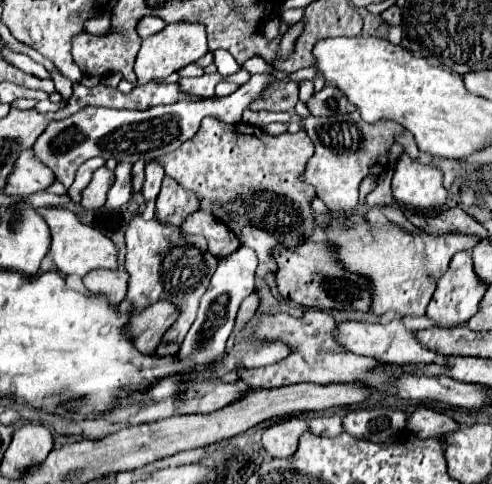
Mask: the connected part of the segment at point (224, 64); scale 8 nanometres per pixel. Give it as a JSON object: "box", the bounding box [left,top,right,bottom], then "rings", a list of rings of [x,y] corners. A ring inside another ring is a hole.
{"box":[212,50,242,76],"rings":[[[214,50],[212,54],[214,54],[214,64],[222,76],[230,76],[242,68],[228,50]]]}

